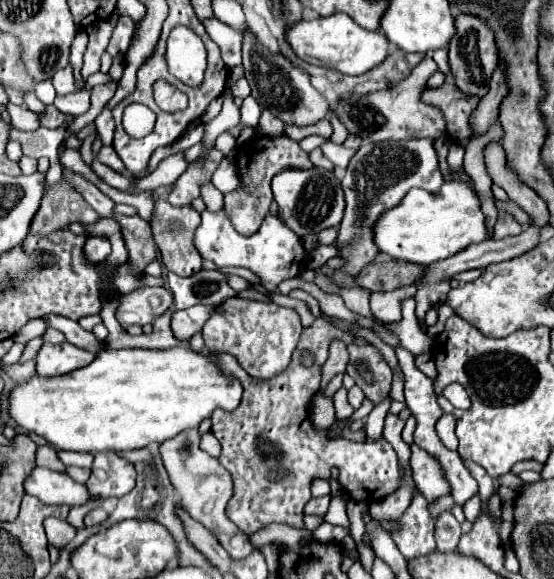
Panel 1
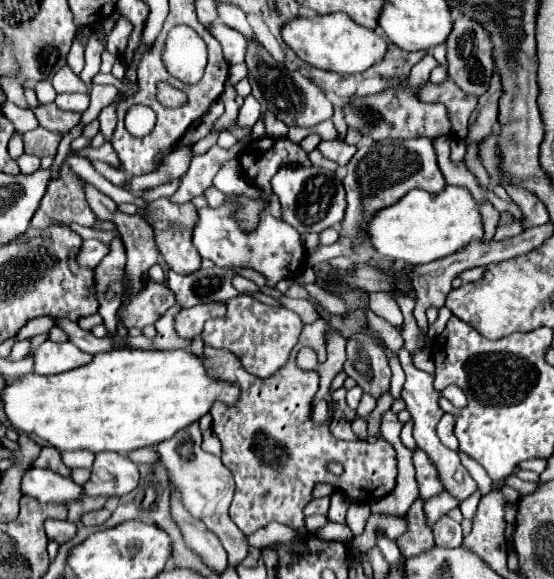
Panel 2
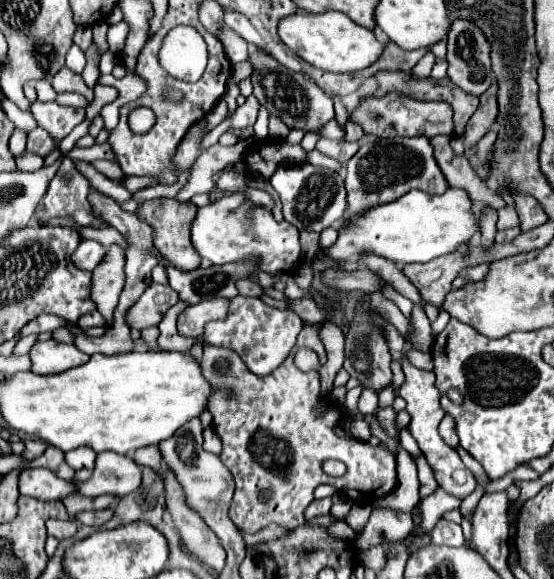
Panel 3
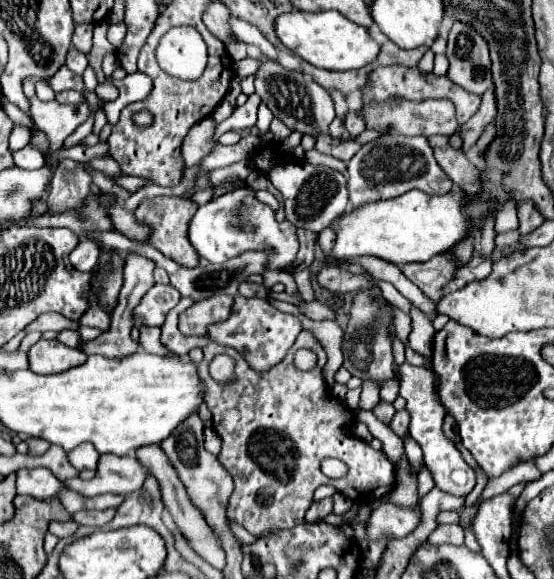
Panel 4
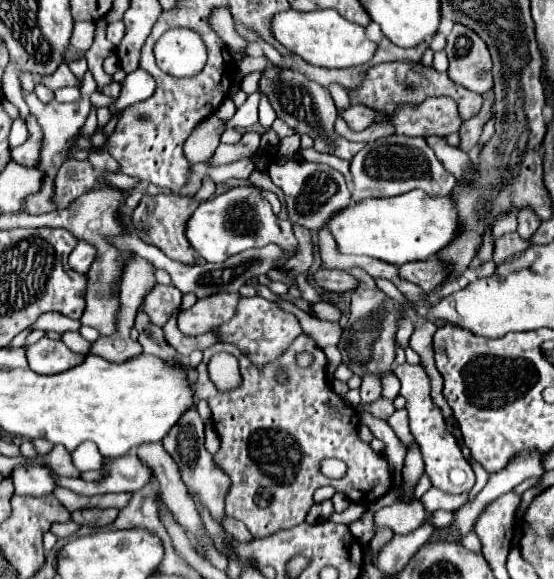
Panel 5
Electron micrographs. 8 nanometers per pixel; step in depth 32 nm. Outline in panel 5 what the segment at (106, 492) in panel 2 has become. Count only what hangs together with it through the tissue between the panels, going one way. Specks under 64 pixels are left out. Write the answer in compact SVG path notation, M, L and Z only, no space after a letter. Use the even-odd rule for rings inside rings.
M120 456L112 464L104 466L108 470L108 476L102 482L84 482L82 478L62 478L52 472L52 478L56 484L70 488L76 494L82 496L94 496L94 494L106 494L106 492L136 492L144 488L152 480L152 470L138 460L138 456Z

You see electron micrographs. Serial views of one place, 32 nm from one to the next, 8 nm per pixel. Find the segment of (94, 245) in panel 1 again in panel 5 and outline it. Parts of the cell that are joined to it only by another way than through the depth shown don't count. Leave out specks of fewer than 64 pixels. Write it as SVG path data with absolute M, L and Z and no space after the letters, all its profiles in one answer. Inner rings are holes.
M78 242L78 246L72 250L72 254L68 258L68 264L70 264L72 270L76 270L80 274L86 274L94 256L96 256L94 246L90 246L88 242Z

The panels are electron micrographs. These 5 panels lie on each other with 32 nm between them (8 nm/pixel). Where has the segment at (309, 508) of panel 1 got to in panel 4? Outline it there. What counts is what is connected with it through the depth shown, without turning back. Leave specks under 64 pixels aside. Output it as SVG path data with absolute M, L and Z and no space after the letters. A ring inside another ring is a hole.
M324 498L320 502L314 502L310 510L306 512L306 522L320 522L332 512L332 498Z

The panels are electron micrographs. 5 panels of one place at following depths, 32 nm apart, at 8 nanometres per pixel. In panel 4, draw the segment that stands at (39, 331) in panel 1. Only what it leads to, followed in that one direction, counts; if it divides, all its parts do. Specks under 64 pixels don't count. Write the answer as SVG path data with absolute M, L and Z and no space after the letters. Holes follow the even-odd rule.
M48 312L48 314L42 314L38 320L34 320L26 332L32 332L32 330L38 330L38 332L46 332L46 330L54 330L54 332L62 332L62 330L78 330L78 322L72 322L72 320L66 320L64 316L60 314L54 314L54 312Z

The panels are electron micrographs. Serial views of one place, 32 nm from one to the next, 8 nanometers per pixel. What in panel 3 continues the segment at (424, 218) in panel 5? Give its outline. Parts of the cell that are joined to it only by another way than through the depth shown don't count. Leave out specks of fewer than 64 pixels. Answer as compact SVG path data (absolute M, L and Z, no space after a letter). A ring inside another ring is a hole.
M448 188L448 192L440 196L412 190L394 202L368 208L368 212L362 212L360 216L356 216L356 220L346 220L338 230L336 253L323 253L323 256L342 260L356 254L376 254L396 264L428 262L436 256L454 252L476 232L478 224L472 212L472 200L464 190Z

